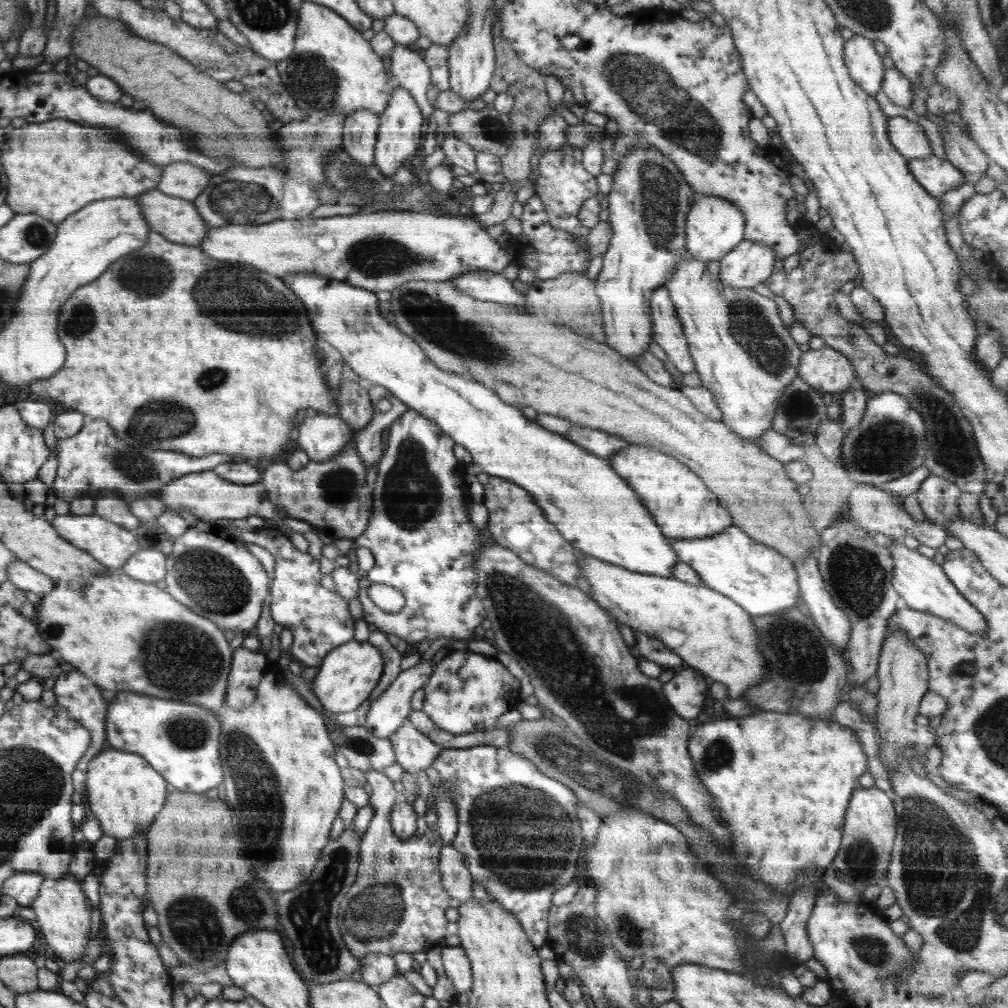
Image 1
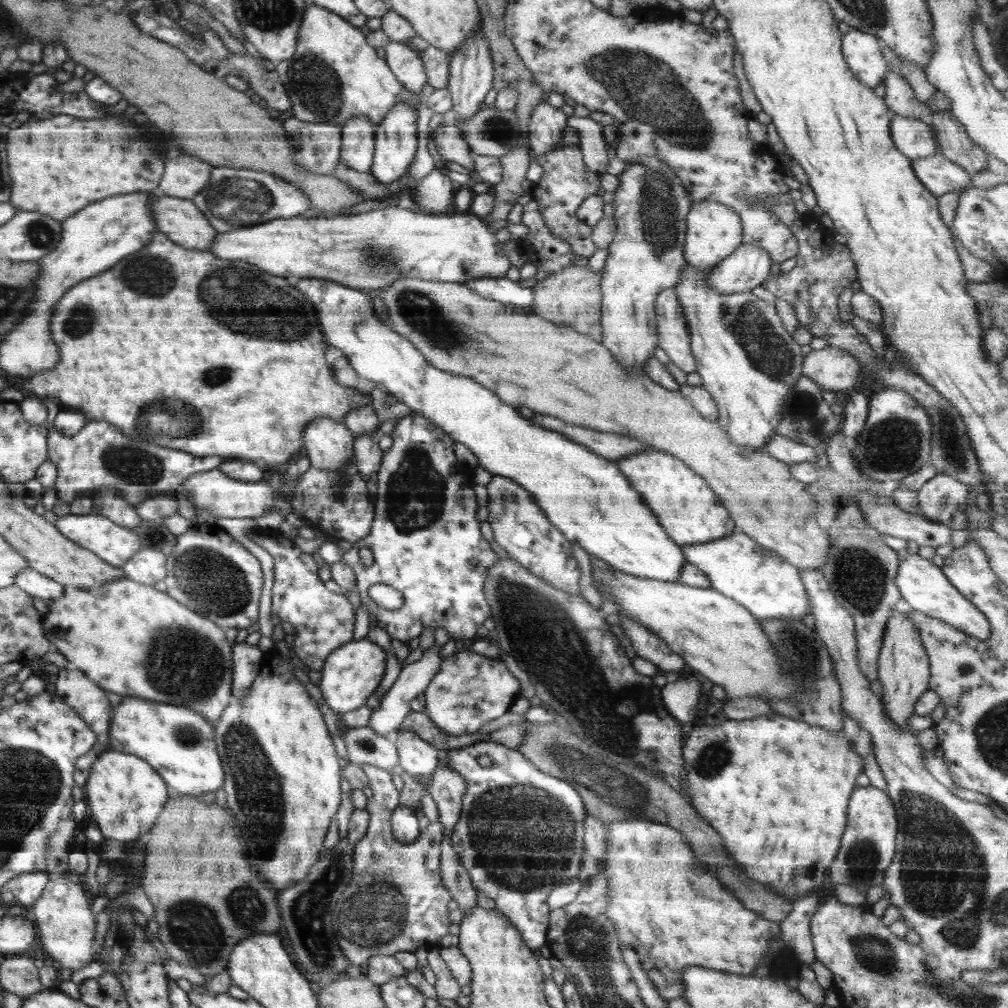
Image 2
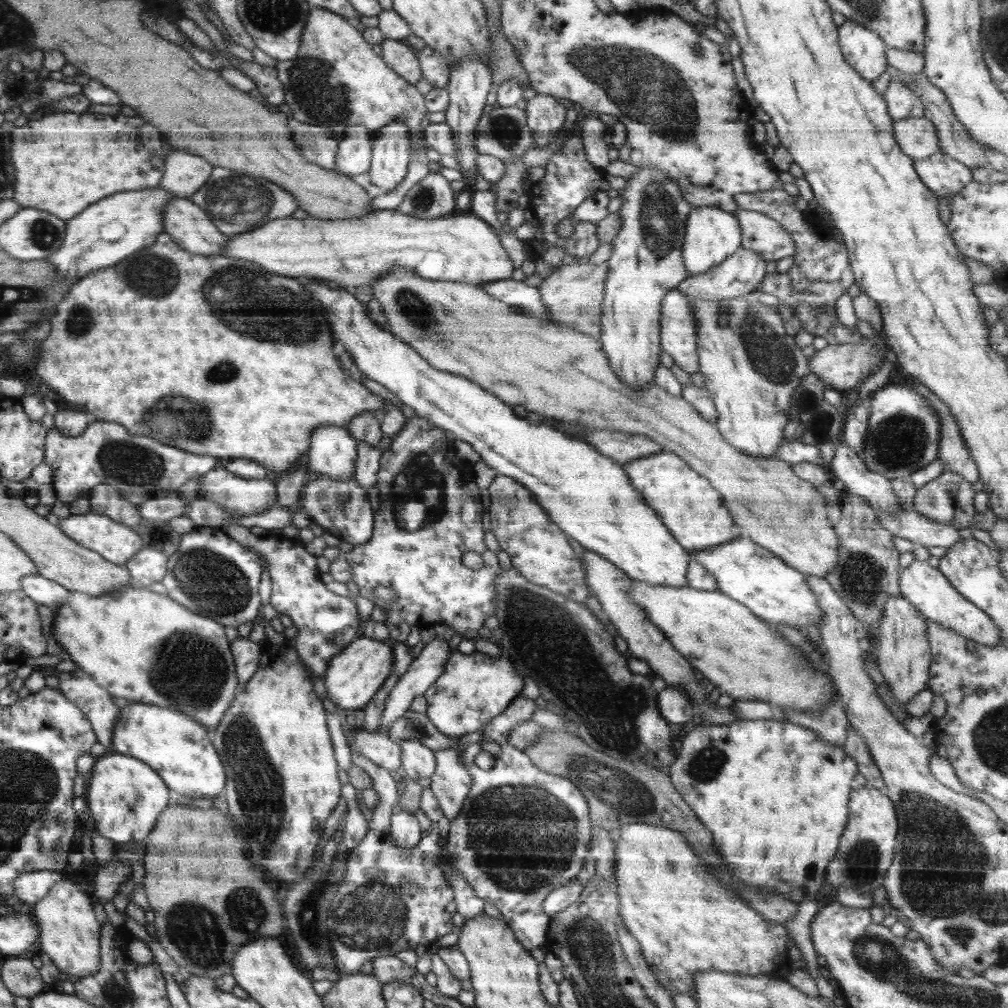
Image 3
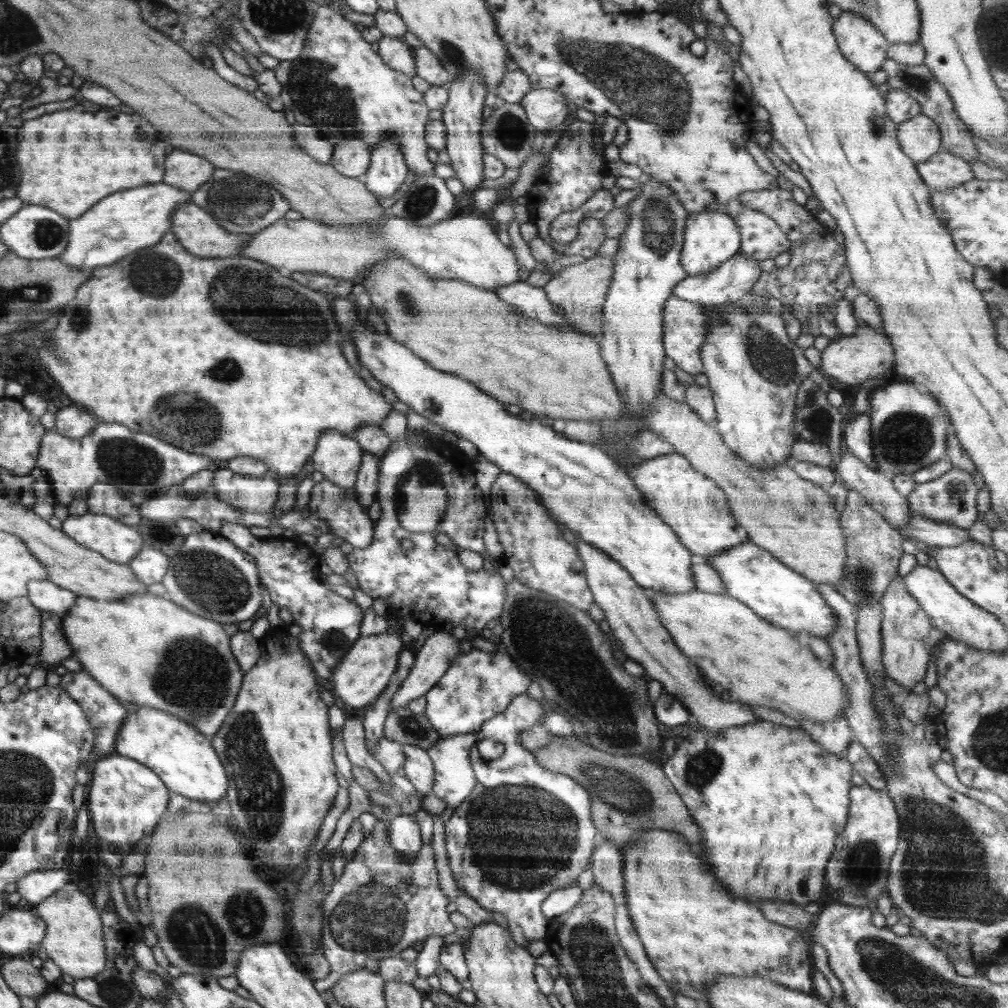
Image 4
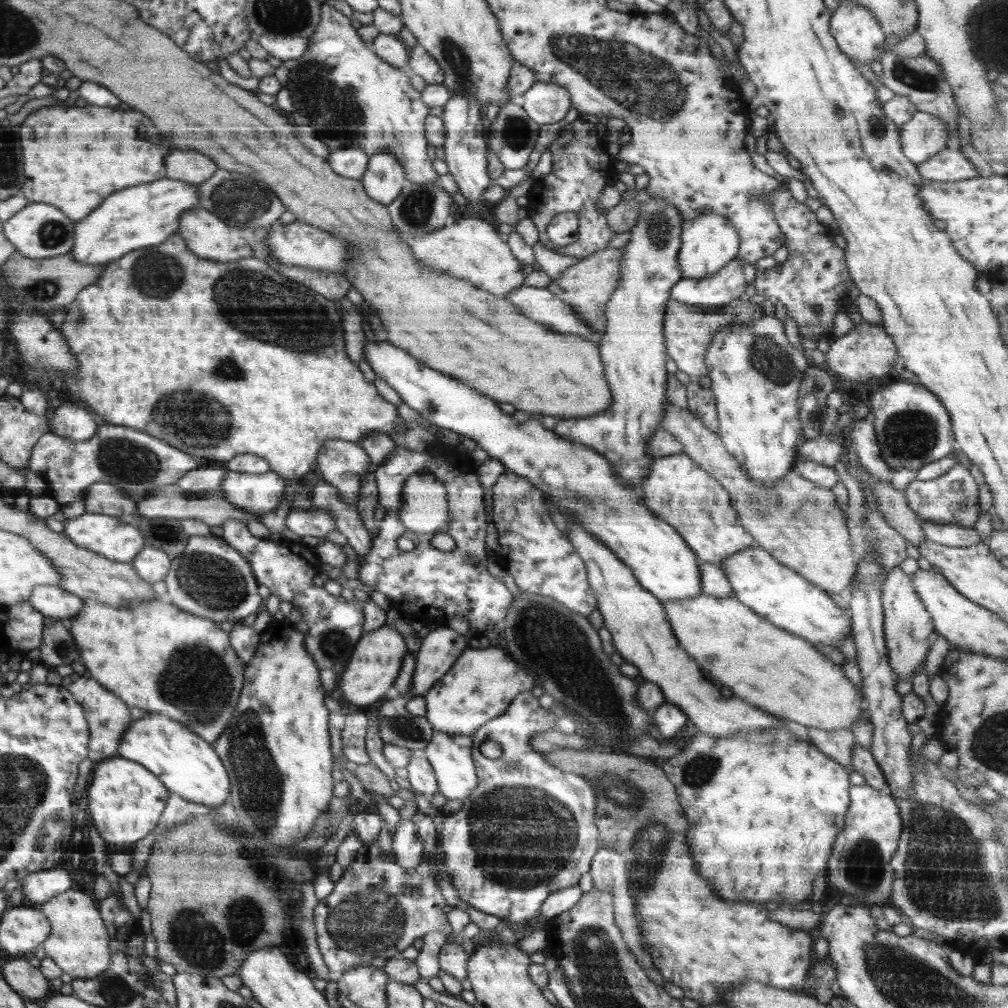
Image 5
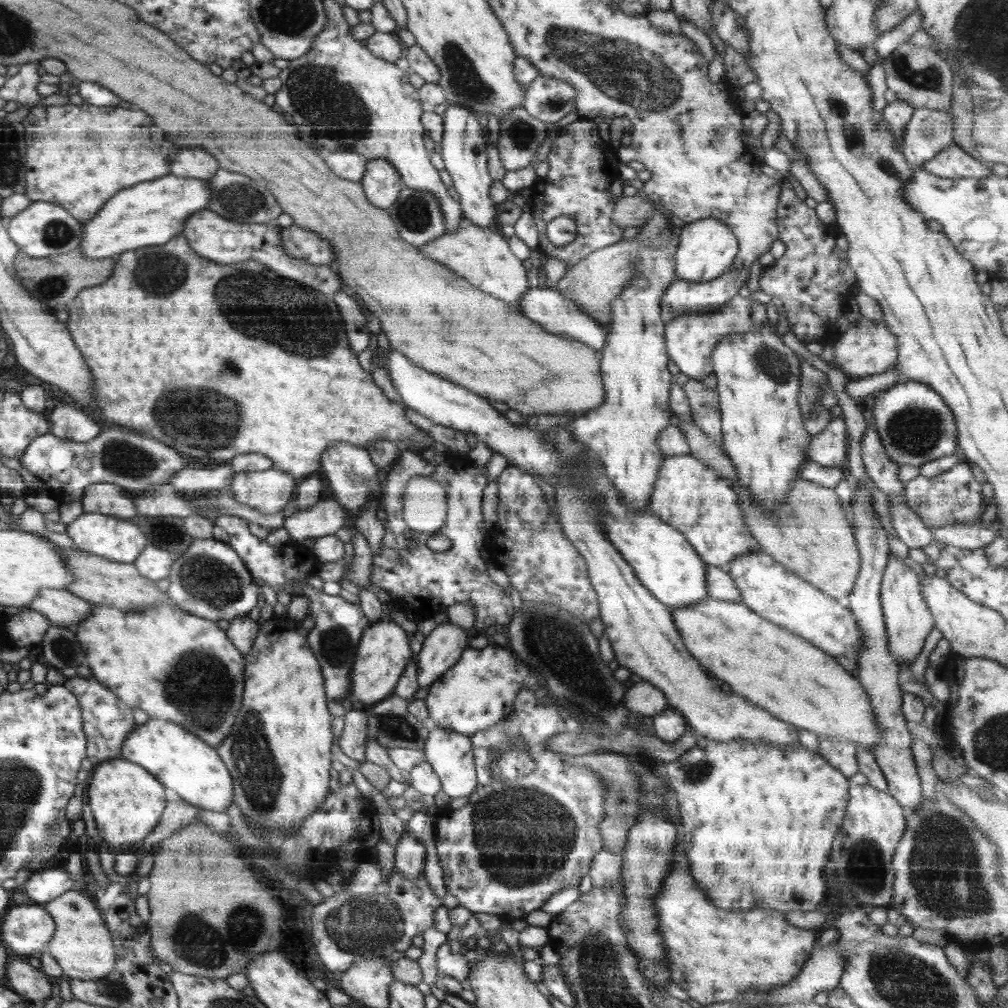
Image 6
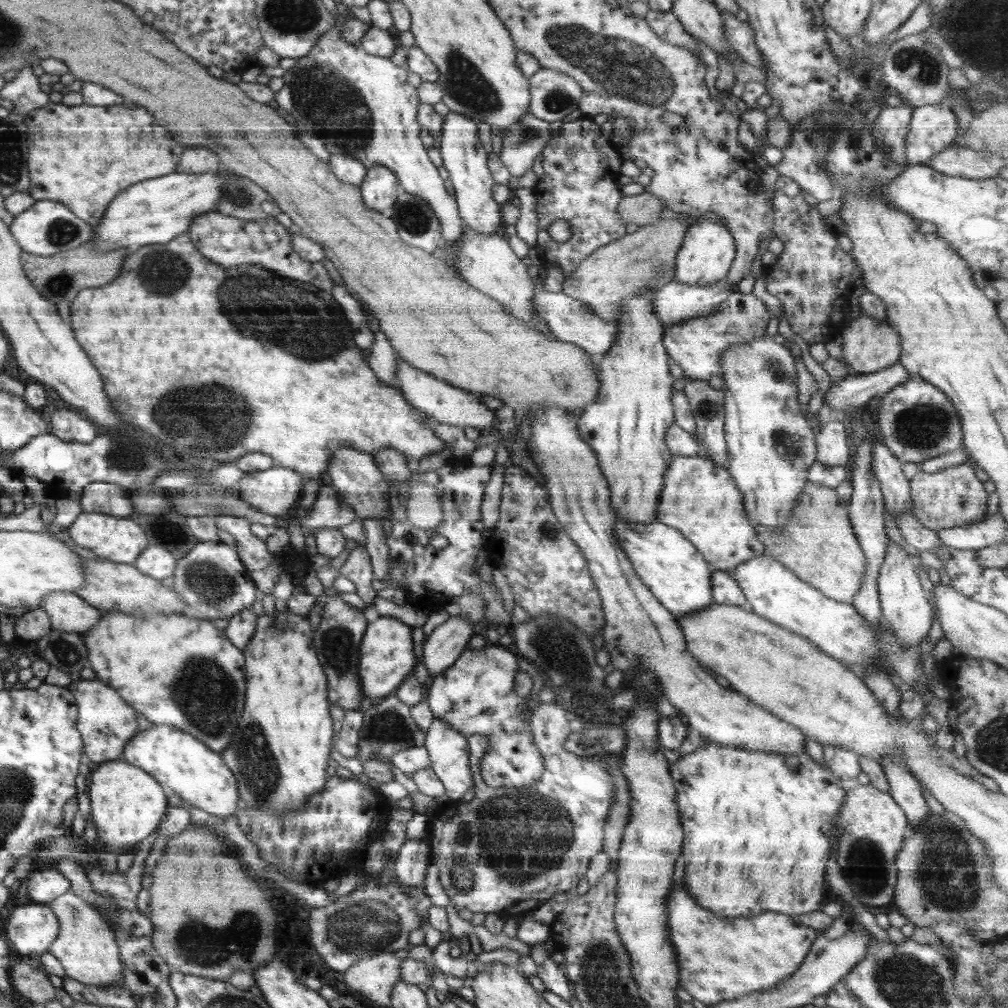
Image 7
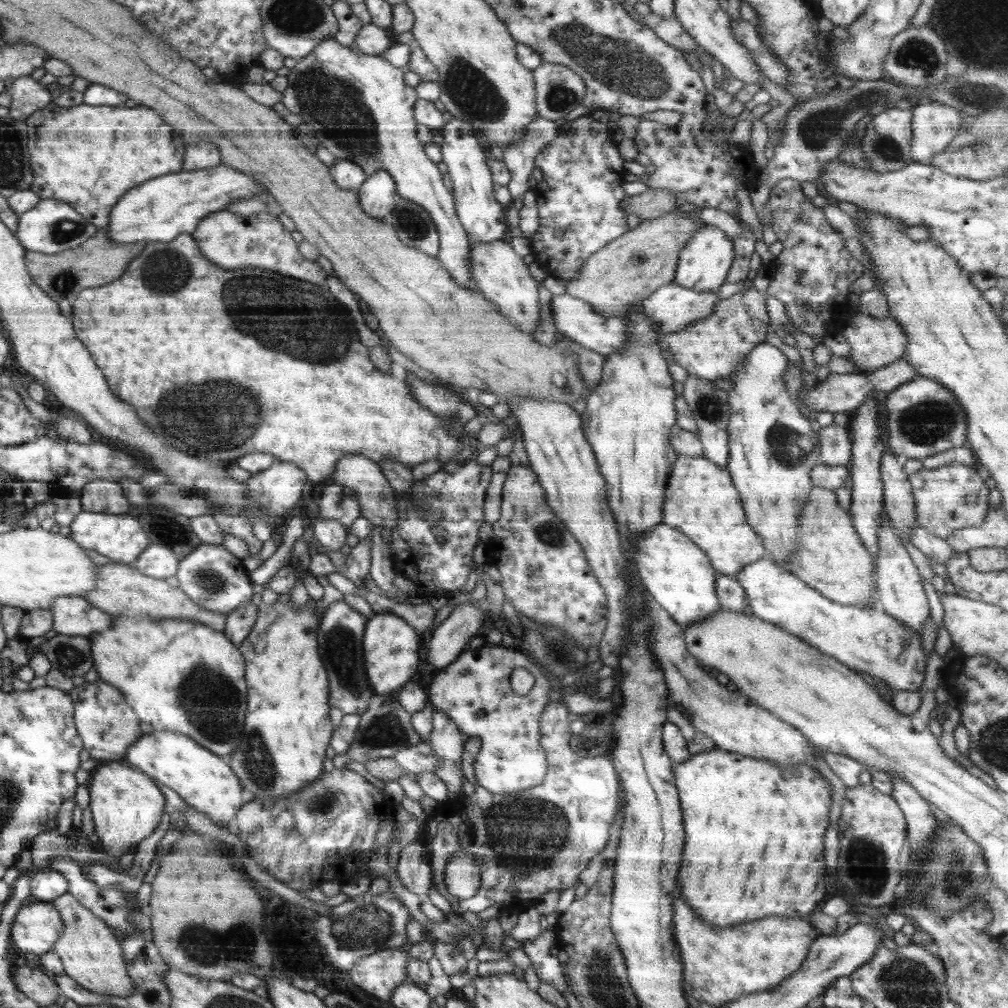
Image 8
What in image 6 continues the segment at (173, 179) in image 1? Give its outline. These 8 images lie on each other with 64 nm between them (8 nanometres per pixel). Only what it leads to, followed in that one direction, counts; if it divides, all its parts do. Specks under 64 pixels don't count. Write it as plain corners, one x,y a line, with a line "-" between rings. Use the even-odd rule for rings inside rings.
192,147
190,150
180,150
170,162
172,176
184,176
184,178
196,178
196,180
208,180
221,168
215,156
206,154
204,150
196,150
200,147

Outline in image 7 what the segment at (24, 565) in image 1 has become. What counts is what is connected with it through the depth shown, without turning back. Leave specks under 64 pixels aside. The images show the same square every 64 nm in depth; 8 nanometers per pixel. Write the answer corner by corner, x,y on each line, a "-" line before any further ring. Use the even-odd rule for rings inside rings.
70,591
48,593
37,608
46,610
51,616
52,628
78,634
96,627
103,614
102,610

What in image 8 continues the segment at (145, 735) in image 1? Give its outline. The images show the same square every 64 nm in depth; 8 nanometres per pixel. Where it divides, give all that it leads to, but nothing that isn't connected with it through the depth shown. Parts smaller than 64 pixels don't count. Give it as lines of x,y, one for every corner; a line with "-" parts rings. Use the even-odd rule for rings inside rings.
154,729
127,750
125,763
169,786
198,812
209,815
223,829
246,803
244,788
224,758
204,749
194,739
166,729

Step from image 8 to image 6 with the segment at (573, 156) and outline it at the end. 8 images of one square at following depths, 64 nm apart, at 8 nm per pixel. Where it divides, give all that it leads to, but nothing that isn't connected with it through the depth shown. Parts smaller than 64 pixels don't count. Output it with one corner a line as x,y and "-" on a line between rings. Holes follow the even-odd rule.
580,117
564,125
554,134
547,161
549,163
547,175
544,178
537,178
529,188
530,212
534,216
539,232
536,248
542,254
565,260
569,270
595,250
603,249
623,238
623,229
612,222
615,203
610,194
610,185
619,177
619,159
609,142
600,138
598,125
592,118
-
560,215
566,215
576,221
576,239
564,246
552,244
546,234
548,222

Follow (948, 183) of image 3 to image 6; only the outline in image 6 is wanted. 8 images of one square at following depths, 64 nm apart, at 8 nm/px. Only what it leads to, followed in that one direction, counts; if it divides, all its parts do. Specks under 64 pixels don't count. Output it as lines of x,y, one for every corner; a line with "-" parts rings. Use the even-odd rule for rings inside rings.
952,144
942,149
932,160
920,167
938,178
982,178
992,172
992,165
984,159
966,154
962,148

